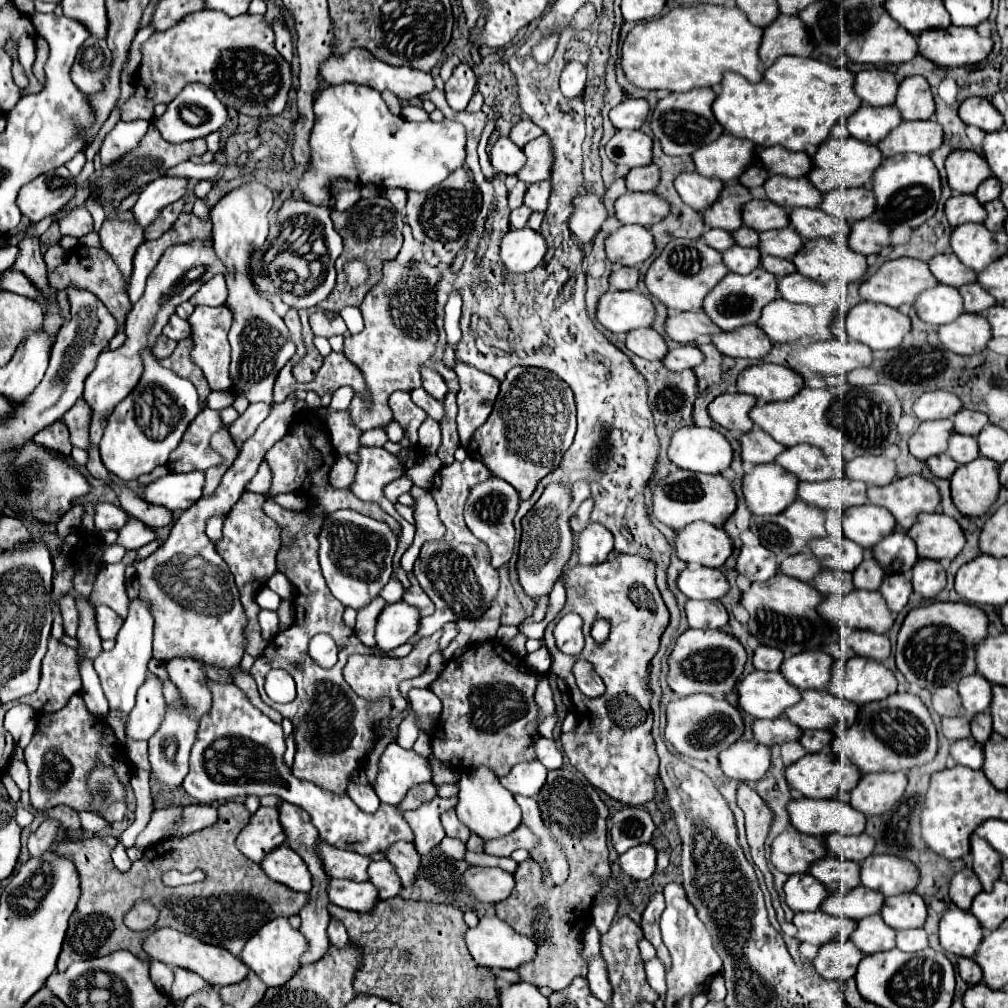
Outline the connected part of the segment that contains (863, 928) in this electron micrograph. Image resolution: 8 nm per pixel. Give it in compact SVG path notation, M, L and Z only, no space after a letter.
M880 914L876 916L868 916L862 918L858 922L858 928L854 930L854 934L850 936L850 940L864 952L864 954L872 954L872 952L882 952L882 950L892 950L896 938L896 930L890 926L884 926L884 920L880 918Z

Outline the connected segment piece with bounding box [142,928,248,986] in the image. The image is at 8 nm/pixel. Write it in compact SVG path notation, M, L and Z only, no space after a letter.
M160 928L154 930L142 944L144 952L152 958L152 960L160 960L172 968L184 968L190 972L196 972L198 976L202 976L206 982L214 984L214 986L228 986L234 982L240 982L246 978L248 968L244 966L244 962L240 962L236 956L232 956L228 950L220 948L220 946L210 946L200 942L198 938L192 938L188 934L176 932L172 928Z

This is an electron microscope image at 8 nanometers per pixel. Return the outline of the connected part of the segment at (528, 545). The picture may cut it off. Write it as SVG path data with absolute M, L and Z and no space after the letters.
M548 484L538 502L522 518L522 540L518 552L518 576L524 592L538 600L548 594L554 582L560 578L562 568L570 560L574 548L574 532L570 528L570 502L572 492L566 484Z

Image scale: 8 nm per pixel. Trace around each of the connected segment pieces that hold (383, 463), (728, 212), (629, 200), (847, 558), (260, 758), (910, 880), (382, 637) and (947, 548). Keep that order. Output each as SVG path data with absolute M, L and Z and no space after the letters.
M360 448L358 454L362 460L356 468L356 482L350 490L360 500L380 504L380 508L386 510L392 518L400 516L394 504L384 498L384 486L406 472L404 464L396 462L396 456L384 448Z
M740 182L724 186L720 198L704 212L704 222L708 228L738 230L742 226L742 206L752 200L752 194Z
M628 192L616 200L616 218L622 224L640 224L650 228L668 214L668 202L654 192Z
M844 536L816 538L810 542L810 550L824 568L834 568L844 572L854 572L864 558L864 550L856 542Z
M210 682L210 690L214 694L214 704L212 710L208 714L202 716L200 720L200 728L198 728L198 736L196 742L192 746L192 754L190 754L190 772L184 778L184 790L196 798L202 804L218 804L218 802L226 802L226 800L234 800L238 796L266 796L266 794L274 794L280 796L282 800L302 806L310 818L312 824L318 828L320 838L336 848L344 848L344 850L354 850L358 854L370 856L374 852L384 852L390 844L398 842L398 840L406 840L412 842L412 830L410 826L404 822L404 816L400 814L400 810L396 806L388 806L388 804L380 804L380 808L374 814L362 812L348 794L332 794L330 790L320 790L316 784L308 782L308 780L298 780L282 762L286 744L284 744L284 734L282 734L282 726L272 722L268 716L264 716L258 708L254 708L250 704L250 700L246 698L246 694L234 686L234 684L220 684L220 682Z
M882 854L868 856L862 862L860 880L862 886L870 890L878 890L884 896L894 896L900 892L912 892L916 882L920 882L920 872L906 858Z
M390 604L376 622L376 642L382 650L394 650L406 644L420 628L420 610L406 604Z
M938 512L920 514L918 522L908 530L908 536L916 542L918 556L932 560L954 560L966 542L960 524Z

